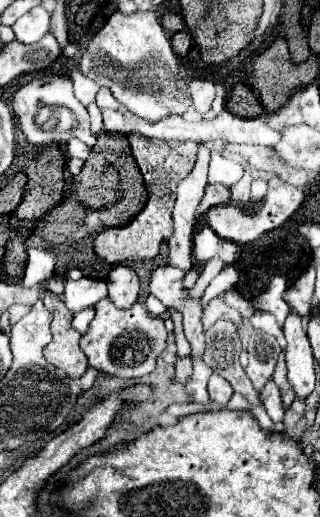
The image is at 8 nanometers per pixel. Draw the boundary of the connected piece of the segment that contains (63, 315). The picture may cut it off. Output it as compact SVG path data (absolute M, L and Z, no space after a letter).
M48 292L44 306L52 314L52 342L44 348L44 358L54 368L64 370L70 378L78 378L88 370L88 360L78 346L80 334L72 328L72 314L64 306L62 298Z

